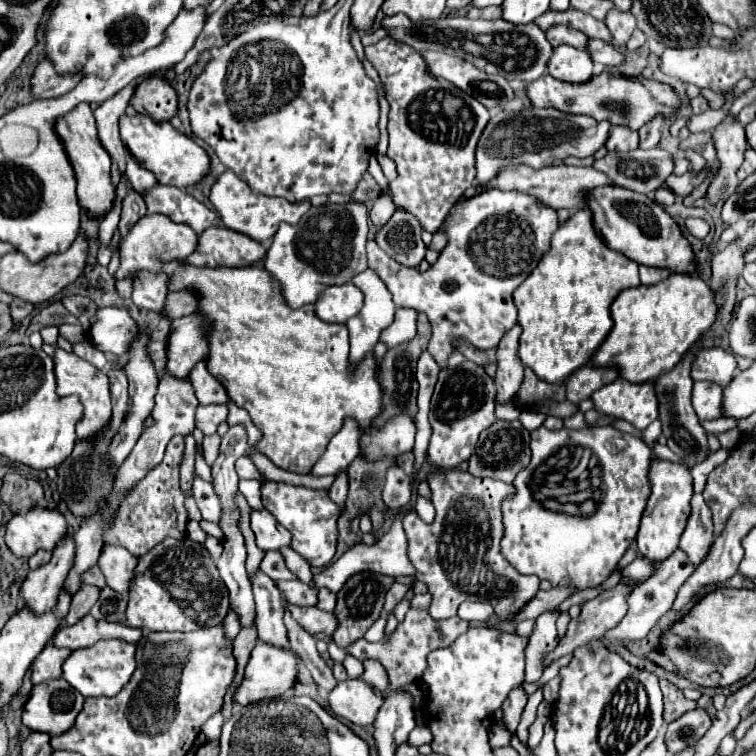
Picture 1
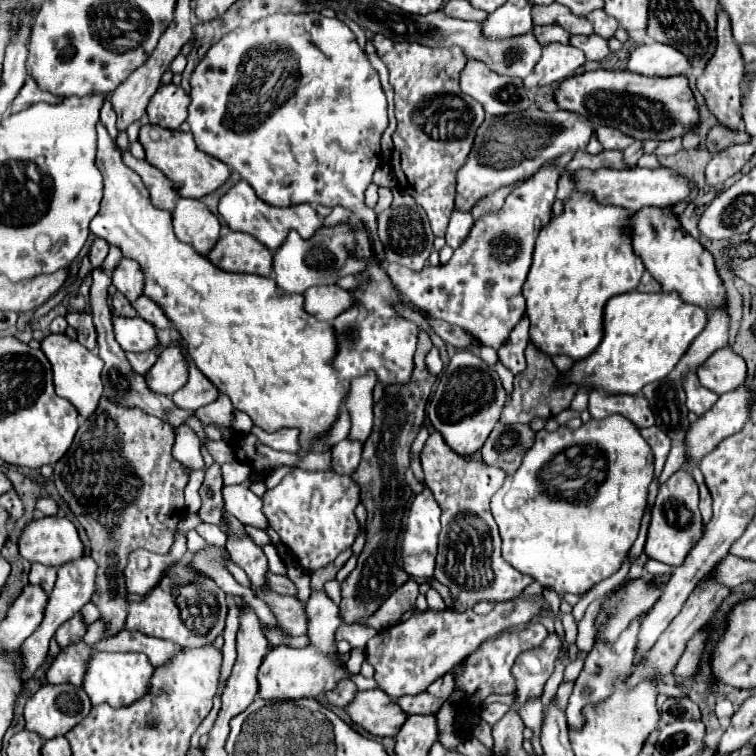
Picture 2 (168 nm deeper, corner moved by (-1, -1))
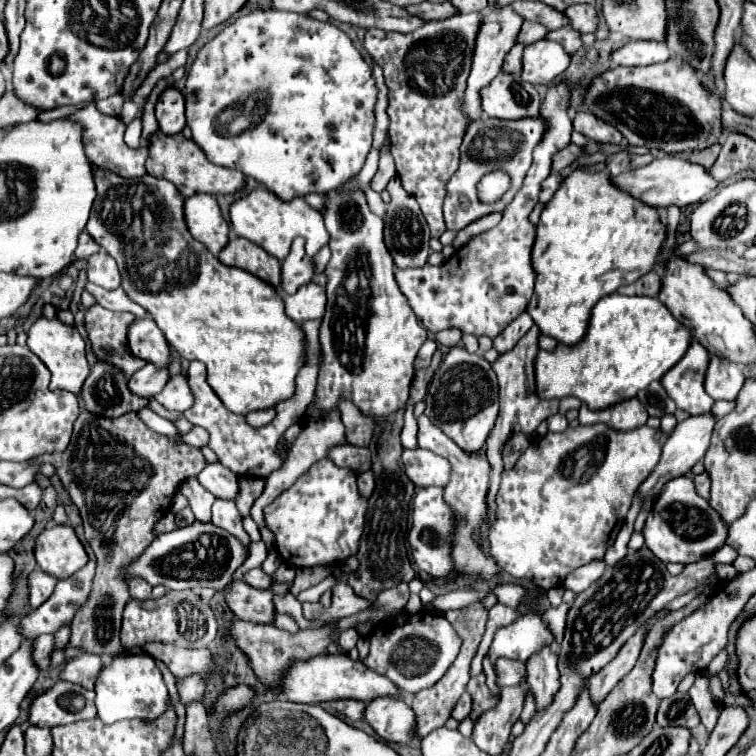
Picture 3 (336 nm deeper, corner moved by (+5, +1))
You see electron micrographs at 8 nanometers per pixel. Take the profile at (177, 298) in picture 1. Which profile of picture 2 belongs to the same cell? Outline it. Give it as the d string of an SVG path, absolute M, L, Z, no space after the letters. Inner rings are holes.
M141 296L133 306L137 308L137 314L139 314L143 320L147 320L149 324L153 324L155 328L161 330L161 328L171 326L171 320L167 320L163 308L161 308L159 304L155 304L149 296Z

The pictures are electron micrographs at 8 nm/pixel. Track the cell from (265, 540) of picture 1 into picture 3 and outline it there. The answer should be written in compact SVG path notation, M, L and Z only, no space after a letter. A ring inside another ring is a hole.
M207 462L205 468L199 472L197 480L217 498L235 498L239 492L237 476L219 462Z

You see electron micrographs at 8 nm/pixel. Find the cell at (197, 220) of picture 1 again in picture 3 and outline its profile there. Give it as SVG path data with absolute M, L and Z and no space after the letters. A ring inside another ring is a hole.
M87 104L85 108L77 110L75 114L69 116L69 120L77 122L83 130L83 148L85 154L89 158L89 162L95 168L105 168L113 174L119 174L123 178L139 178L141 174L145 174L145 160L149 158L149 152L145 146L139 148L129 148L123 140L125 134L125 122L119 116L107 116L101 114L95 104Z

